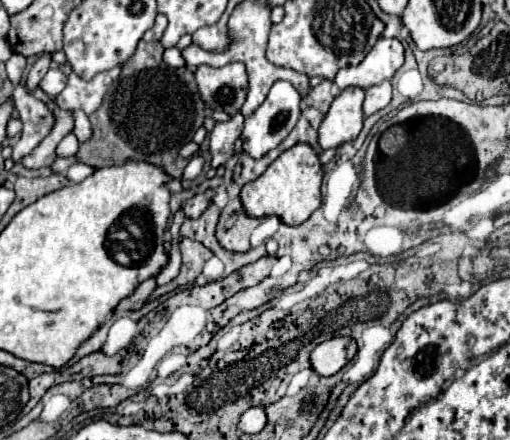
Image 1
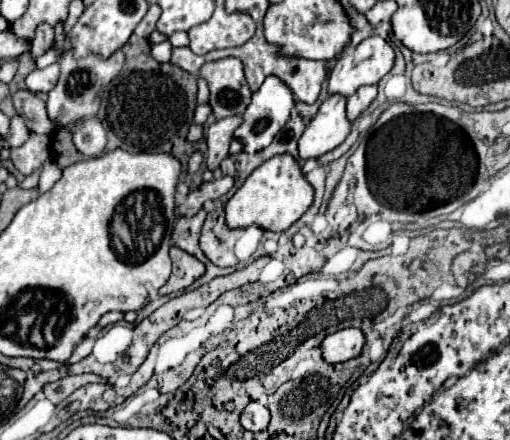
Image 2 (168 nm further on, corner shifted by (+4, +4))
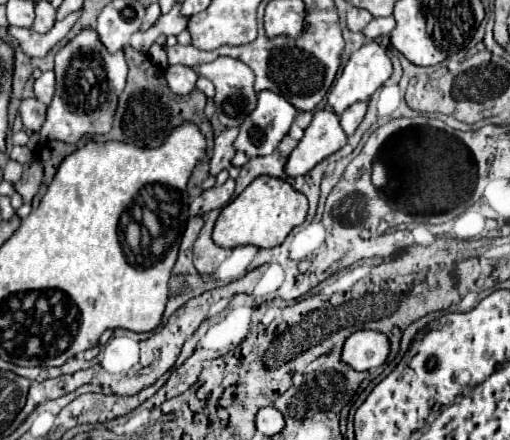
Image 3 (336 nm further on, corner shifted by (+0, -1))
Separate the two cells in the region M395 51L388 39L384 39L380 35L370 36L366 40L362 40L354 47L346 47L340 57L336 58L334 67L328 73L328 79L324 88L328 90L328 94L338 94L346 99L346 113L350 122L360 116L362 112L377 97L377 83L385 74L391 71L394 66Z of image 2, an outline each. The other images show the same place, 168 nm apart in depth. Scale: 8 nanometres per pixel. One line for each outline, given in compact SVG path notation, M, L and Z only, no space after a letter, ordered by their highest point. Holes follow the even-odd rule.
M380 35L370 36L362 40L354 47L346 47L340 57L336 58L334 67L328 73L328 79L324 88L328 94L338 94L347 99L360 87L365 85L377 85L379 80L385 76L394 66L395 51L388 39Z
M365 85L358 88L352 96L346 99L346 113L350 122L354 123L360 114L375 100L377 88L377 85Z

